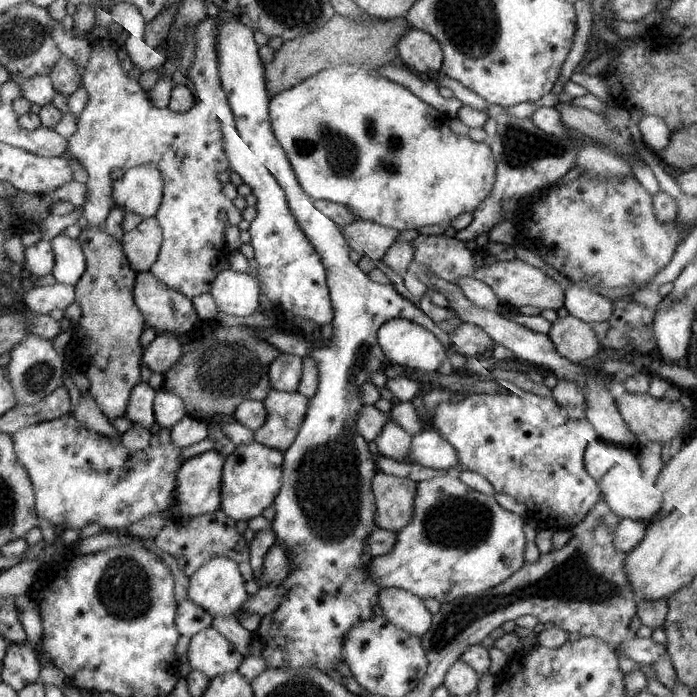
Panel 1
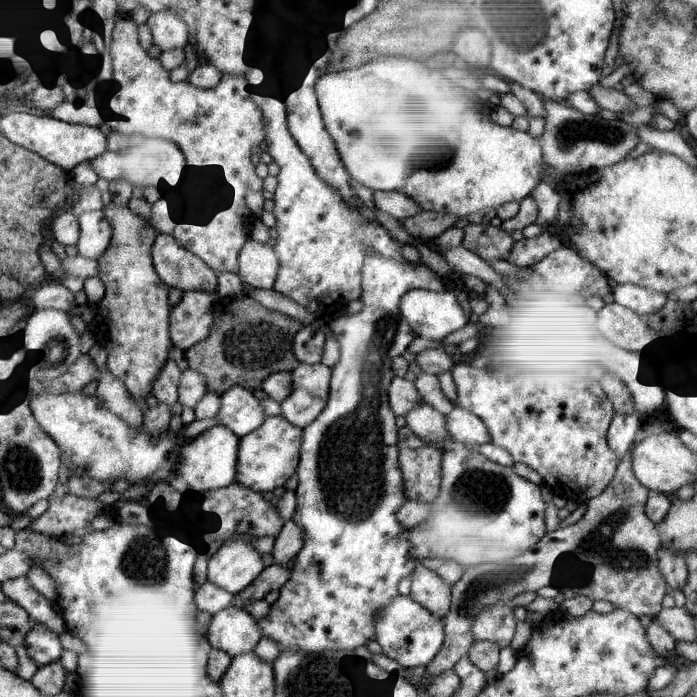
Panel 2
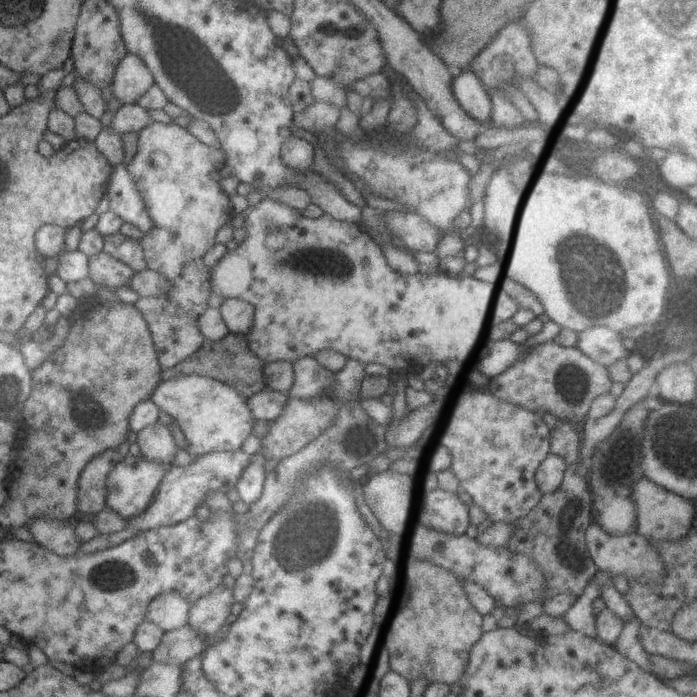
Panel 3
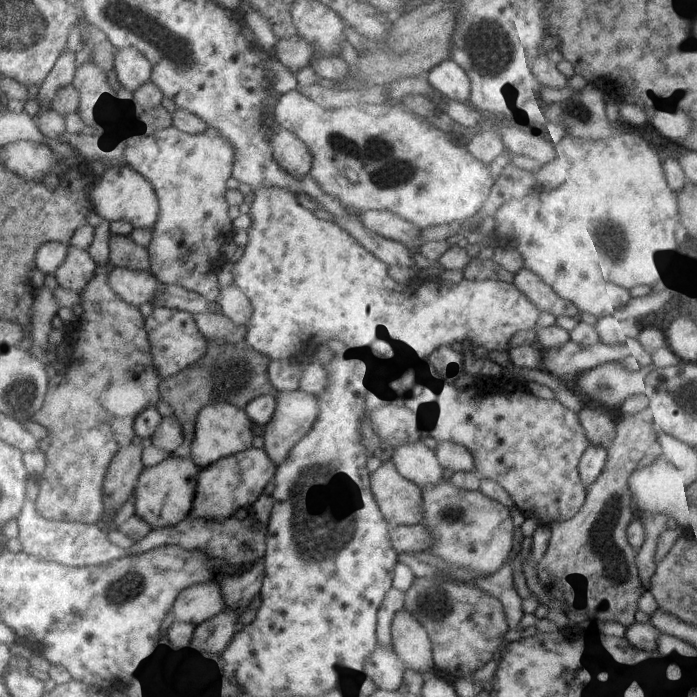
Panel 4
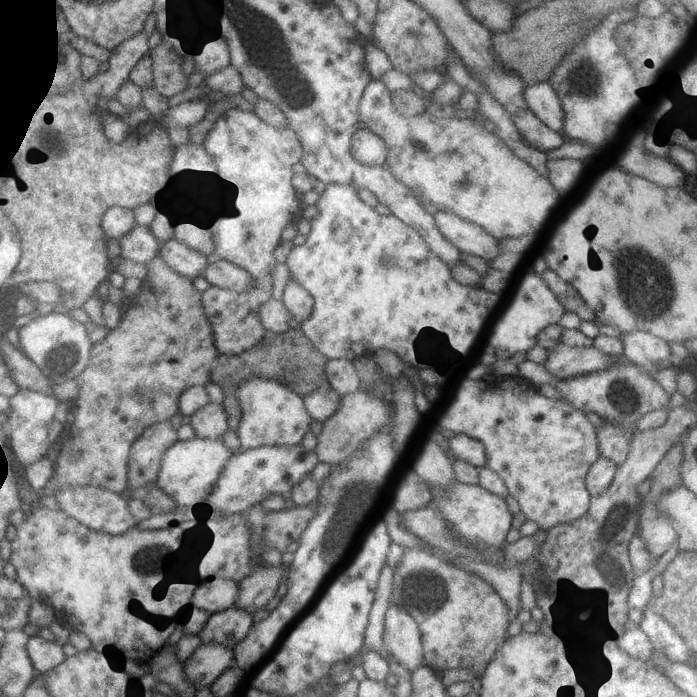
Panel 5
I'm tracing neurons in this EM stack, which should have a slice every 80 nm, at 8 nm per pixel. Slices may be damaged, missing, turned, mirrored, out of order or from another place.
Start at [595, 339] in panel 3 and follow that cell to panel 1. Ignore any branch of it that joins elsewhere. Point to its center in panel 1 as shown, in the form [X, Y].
[586, 305]

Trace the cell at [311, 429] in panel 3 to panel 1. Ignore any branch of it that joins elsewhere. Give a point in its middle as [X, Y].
[286, 412]

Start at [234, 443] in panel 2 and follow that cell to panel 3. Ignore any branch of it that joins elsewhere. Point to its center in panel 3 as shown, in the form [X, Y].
[131, 487]

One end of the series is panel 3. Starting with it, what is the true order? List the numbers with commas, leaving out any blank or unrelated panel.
3, 5, 4, 2, 1

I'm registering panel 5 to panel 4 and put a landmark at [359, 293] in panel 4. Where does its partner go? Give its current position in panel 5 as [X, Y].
[419, 296]

